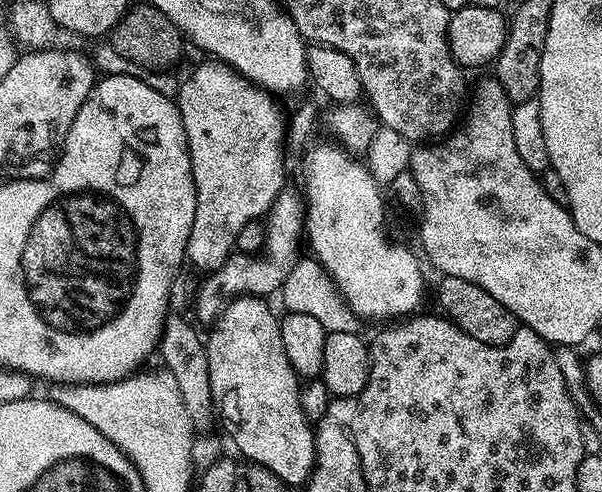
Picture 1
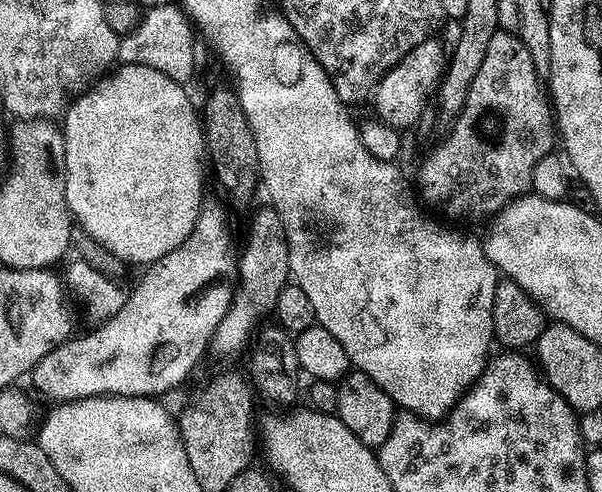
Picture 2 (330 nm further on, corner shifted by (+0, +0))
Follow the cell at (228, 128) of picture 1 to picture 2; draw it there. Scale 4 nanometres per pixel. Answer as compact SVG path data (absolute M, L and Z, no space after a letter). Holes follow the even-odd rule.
M211 202L205 203L194 222L194 230L190 230L187 238L174 250L170 250L170 254L166 254L161 260L155 260L154 263L147 265L145 272L148 273L133 288L130 288L125 298L125 305L116 314L103 322L97 323L97 328L93 332L86 333L85 336L73 335L64 343L51 349L37 362L30 373L30 380L46 399L52 400L51 402L67 402L70 400L84 400L87 396L150 396L160 398L163 397L163 392L168 392L171 388L176 387L191 372L192 366L199 360L200 354L204 350L206 352L211 345L214 330L218 326L218 322L222 322L222 314L226 314L226 310L232 301L234 281L238 276L238 252L237 249L232 249L232 232L228 229L228 220L224 217L223 210L218 205L211 204Z

